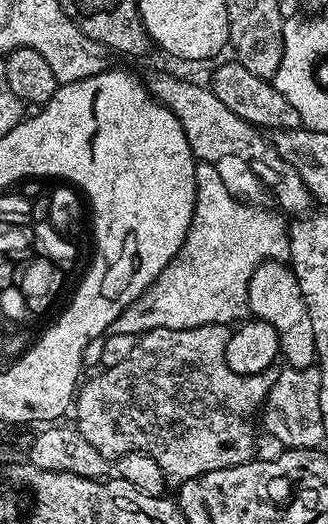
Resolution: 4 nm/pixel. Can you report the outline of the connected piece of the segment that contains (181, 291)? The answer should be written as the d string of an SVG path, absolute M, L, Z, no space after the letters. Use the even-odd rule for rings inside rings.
M219 172L213 173L211 180L215 184L196 179L193 218L179 253L131 305L117 314L110 335L138 338L158 328L189 330L210 324L234 325L248 315L249 278L257 266L267 260L283 262L290 257L289 224L282 215L274 216L263 208L235 200Z

